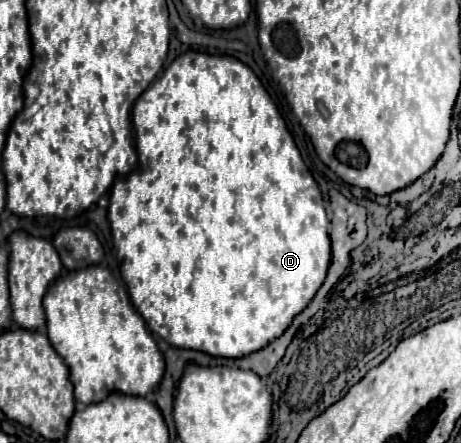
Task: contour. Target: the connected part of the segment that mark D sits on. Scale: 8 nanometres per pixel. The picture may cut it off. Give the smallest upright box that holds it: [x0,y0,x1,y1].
[109,52,331,358]

